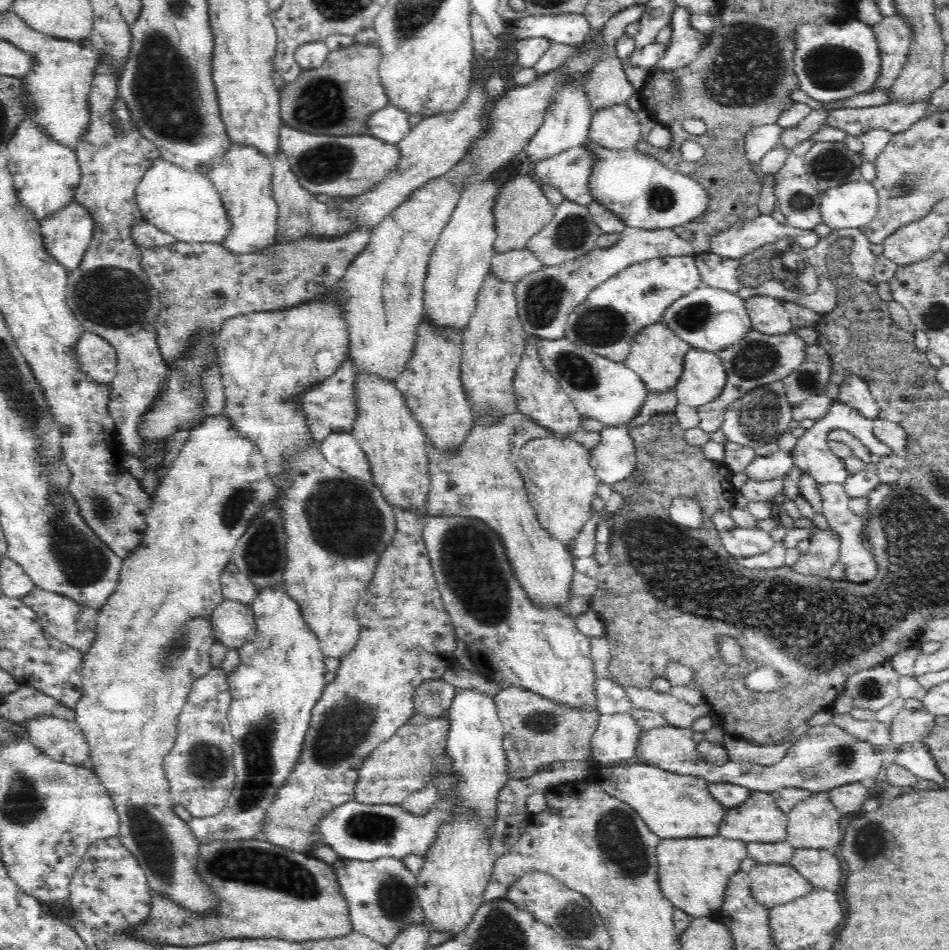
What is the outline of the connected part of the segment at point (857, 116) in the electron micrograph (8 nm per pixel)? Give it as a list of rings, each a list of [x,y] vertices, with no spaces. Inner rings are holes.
[[[928,101],[920,104],[896,104],[886,102],[878,106],[838,108],[826,118],[826,125],[844,130],[848,135],[862,136],[868,130],[885,130],[888,134],[900,134],[918,120],[924,118]]]

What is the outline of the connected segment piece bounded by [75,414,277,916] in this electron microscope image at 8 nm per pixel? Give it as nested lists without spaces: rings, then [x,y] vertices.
[[[223,414],[216,416],[209,415],[204,424],[200,424],[194,432],[190,432],[182,450],[175,456],[166,470],[166,476],[163,477],[162,484],[158,486],[156,496],[152,496],[152,506],[149,508],[147,516],[147,529],[144,538],[135,549],[123,559],[117,580],[116,588],[113,588],[112,594],[105,600],[105,603],[99,610],[96,638],[92,648],[85,653],[83,658],[83,688],[82,698],[78,700],[78,706],[75,710],[75,721],[85,734],[86,743],[90,748],[90,762],[92,762],[92,771],[100,779],[100,783],[108,791],[114,804],[114,809],[119,817],[119,831],[117,837],[122,844],[139,860],[140,866],[147,874],[148,883],[157,896],[163,896],[175,902],[181,910],[187,910],[189,914],[195,916],[210,916],[216,914],[222,908],[222,899],[200,874],[196,866],[200,862],[201,842],[194,835],[190,825],[174,812],[176,803],[170,793],[169,781],[165,770],[165,759],[168,754],[173,752],[178,739],[178,716],[188,700],[192,684],[204,674],[208,674],[213,669],[211,666],[210,648],[217,641],[213,633],[211,614],[213,608],[220,604],[225,598],[222,592],[220,582],[224,567],[231,561],[233,548],[240,538],[247,531],[249,520],[264,507],[271,505],[271,500],[275,497],[275,486],[265,474],[264,459],[253,444],[243,437],[235,426],[225,418]]]

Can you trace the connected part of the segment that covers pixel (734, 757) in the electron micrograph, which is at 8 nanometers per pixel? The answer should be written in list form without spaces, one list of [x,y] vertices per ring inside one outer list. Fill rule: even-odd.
[[[724,732],[724,740],[720,743],[727,749],[730,762],[758,762],[772,764],[780,762],[785,753],[791,748],[794,735],[784,737],[782,744],[774,746],[754,745],[744,739],[734,738]]]

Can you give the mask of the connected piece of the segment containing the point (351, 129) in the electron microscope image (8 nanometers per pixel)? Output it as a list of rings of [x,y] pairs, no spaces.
[[[352,44],[329,50],[325,58],[326,62],[320,68],[300,71],[294,82],[279,89],[283,124],[322,136],[366,135],[365,120],[389,104],[378,72],[379,47]]]

